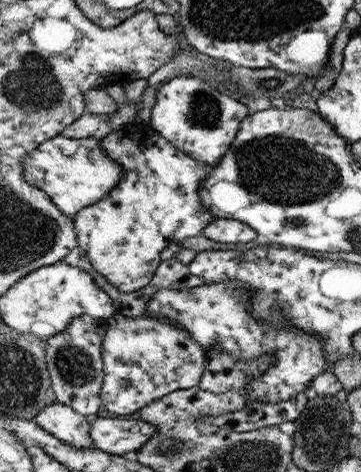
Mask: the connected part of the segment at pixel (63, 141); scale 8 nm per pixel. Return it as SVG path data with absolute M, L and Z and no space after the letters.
M60 135L44 142L26 159L27 181L43 186L64 213L76 216L84 208L103 201L125 178L125 167L103 149L103 141L96 137L70 138Z

